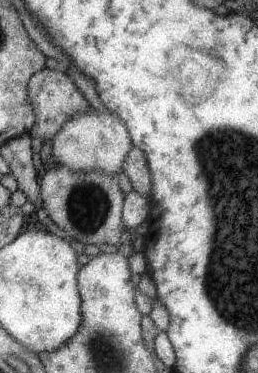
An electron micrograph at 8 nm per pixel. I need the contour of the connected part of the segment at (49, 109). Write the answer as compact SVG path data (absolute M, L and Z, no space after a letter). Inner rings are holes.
M43 68L40 72L34 73L28 83L28 94L36 113L36 120L33 127L28 131L31 136L52 140L63 124L71 119L74 114L86 114L91 111L84 93L75 85L75 82L65 72Z

